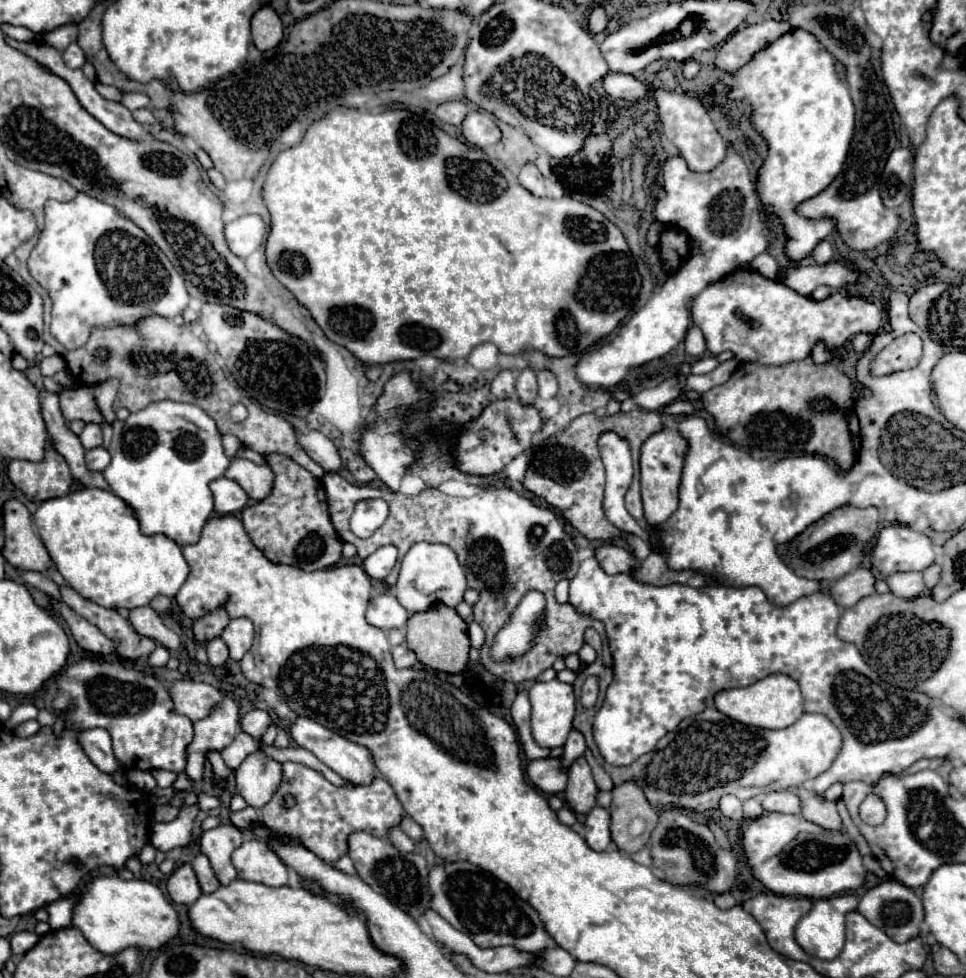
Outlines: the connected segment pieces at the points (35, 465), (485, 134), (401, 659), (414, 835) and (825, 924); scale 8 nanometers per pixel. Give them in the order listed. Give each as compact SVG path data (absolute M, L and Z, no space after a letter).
M47 444L43 462L11 460L7 476L33 502L65 496L73 486L65 458L51 444Z
M473 110L467 114L467 118L463 120L463 126L461 126L461 132L471 144L475 144L479 148L491 146L501 138L501 130L493 122L493 118L479 110Z
M405 644L395 646L391 652L393 652L393 660L395 660L397 668L411 668L413 664L417 666L417 656Z
M404 817L399 824L399 827L415 842L420 842L423 839L422 828L411 818Z
M839 894L839 896L831 896L831 898L821 898L813 904L813 908L809 910L809 914L805 914L797 928L795 928L795 940L797 944L815 958L821 960L833 960L839 956L843 944L845 944L845 914L857 908L857 896L853 894Z

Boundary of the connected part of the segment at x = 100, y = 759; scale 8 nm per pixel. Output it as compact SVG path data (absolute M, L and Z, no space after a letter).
M95 728L95 730L83 730L79 734L79 744L83 746L85 754L91 758L91 762L107 772L123 772L125 768L121 766L121 762L115 758L113 748L111 748L111 736L107 734L107 730L103 728Z

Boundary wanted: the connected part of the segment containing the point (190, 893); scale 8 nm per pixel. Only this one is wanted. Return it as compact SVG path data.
M187 864L177 866L167 882L167 892L169 892L169 898L173 902L191 906L201 896L201 886L197 882L193 868Z

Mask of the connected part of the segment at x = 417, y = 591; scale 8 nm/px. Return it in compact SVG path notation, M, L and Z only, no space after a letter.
M417 542L411 546L411 550L405 554L401 562L399 580L393 586L399 604L409 614L425 612L435 604L445 604L449 608L455 608L463 600L465 590L467 590L465 574L455 558L455 552L449 546L431 544L431 542Z

